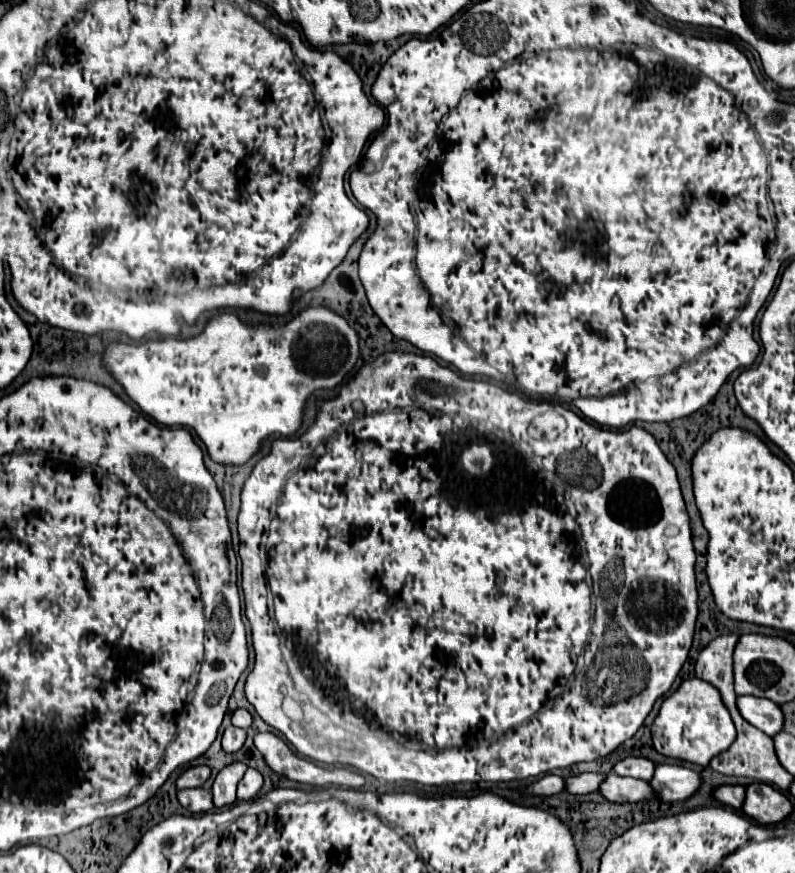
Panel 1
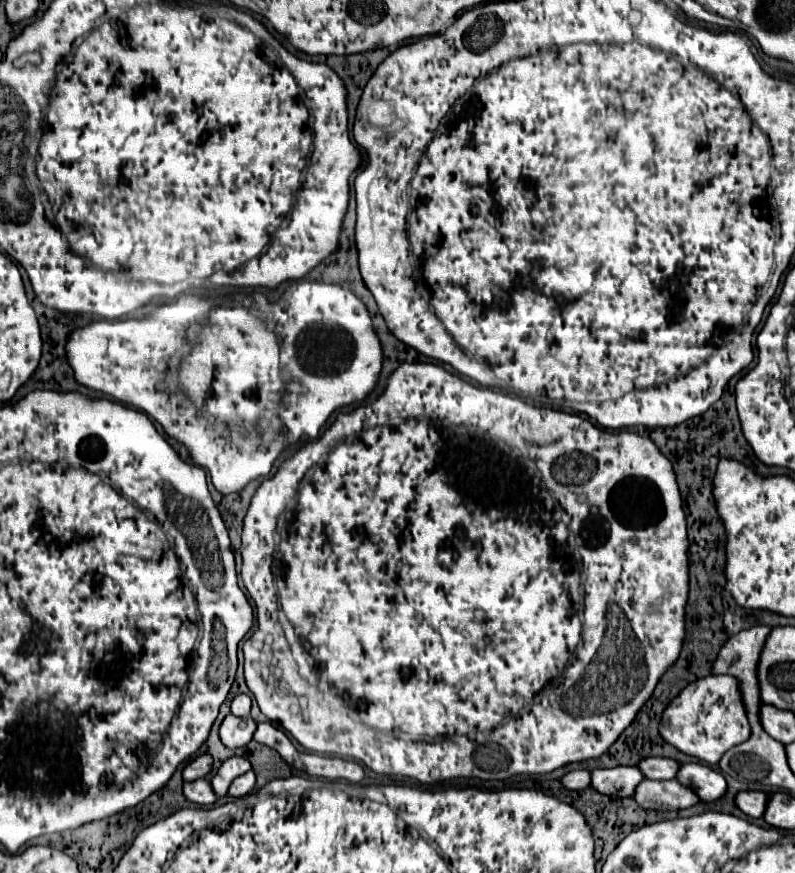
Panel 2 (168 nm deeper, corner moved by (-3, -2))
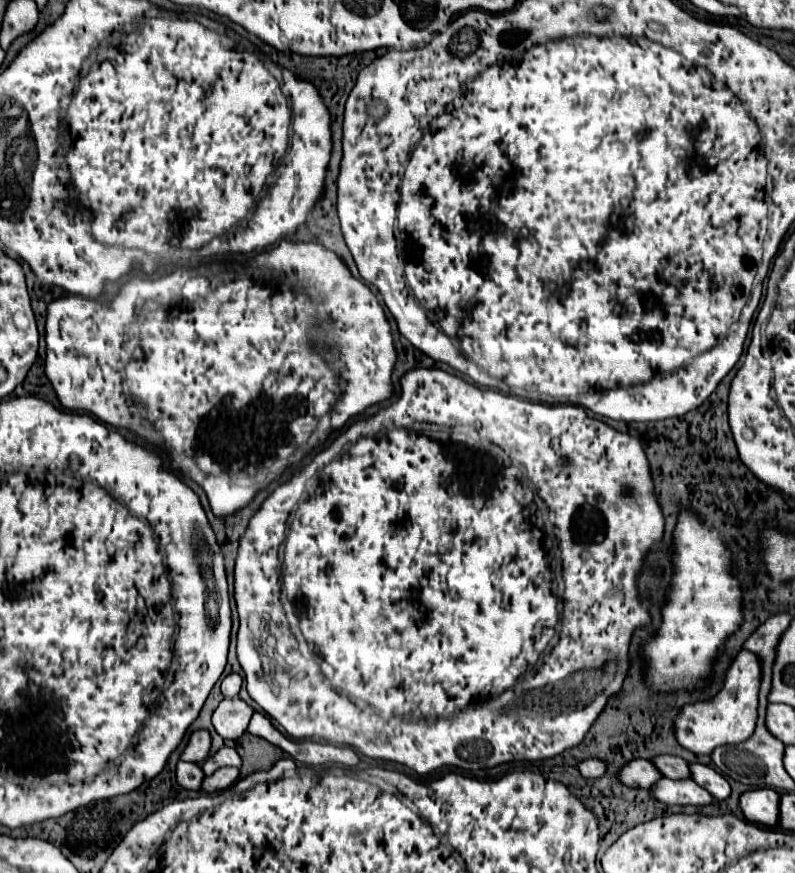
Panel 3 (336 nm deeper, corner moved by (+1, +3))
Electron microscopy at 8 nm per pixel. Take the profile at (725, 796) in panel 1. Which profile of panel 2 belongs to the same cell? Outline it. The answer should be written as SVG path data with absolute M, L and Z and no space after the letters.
M739 792L737 798L735 798L739 810L743 814L747 814L749 818L763 818L765 814L765 808L767 808L767 802L769 802L769 796L765 792Z

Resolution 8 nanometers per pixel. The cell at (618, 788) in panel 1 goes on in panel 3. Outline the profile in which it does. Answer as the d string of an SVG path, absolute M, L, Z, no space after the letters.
M661 777L655 787L651 787L651 795L665 805L709 805L713 797L699 787L693 779L665 779Z

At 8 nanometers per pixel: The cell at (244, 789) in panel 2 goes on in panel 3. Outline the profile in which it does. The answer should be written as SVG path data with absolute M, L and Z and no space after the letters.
M221 767L217 769L211 777L205 777L203 783L203 791L205 793L217 793L217 791L225 791L229 789L235 781L239 779L239 769L237 767Z

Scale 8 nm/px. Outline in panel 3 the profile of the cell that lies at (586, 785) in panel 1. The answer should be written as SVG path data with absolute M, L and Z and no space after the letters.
M633 759L617 773L617 777L627 787L651 789L653 783L661 779L661 773L653 769L653 763L649 759Z

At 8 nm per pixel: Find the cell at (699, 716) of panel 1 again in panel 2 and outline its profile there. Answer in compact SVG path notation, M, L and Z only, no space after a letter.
M707 676L691 682L663 712L659 732L665 742L679 748L683 754L715 766L723 752L745 742L751 736L751 726L741 704L741 688L733 676Z

